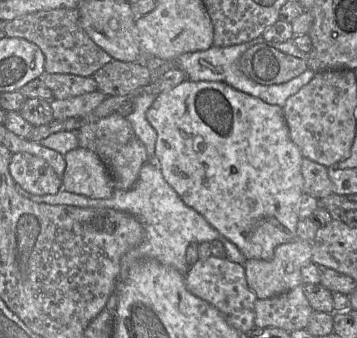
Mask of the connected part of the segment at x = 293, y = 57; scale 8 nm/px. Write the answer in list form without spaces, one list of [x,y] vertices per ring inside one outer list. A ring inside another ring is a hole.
[[[293,41],[281,43],[262,42],[251,46],[238,61],[239,69],[251,80],[262,85],[286,83],[308,69],[307,54],[300,51]]]

